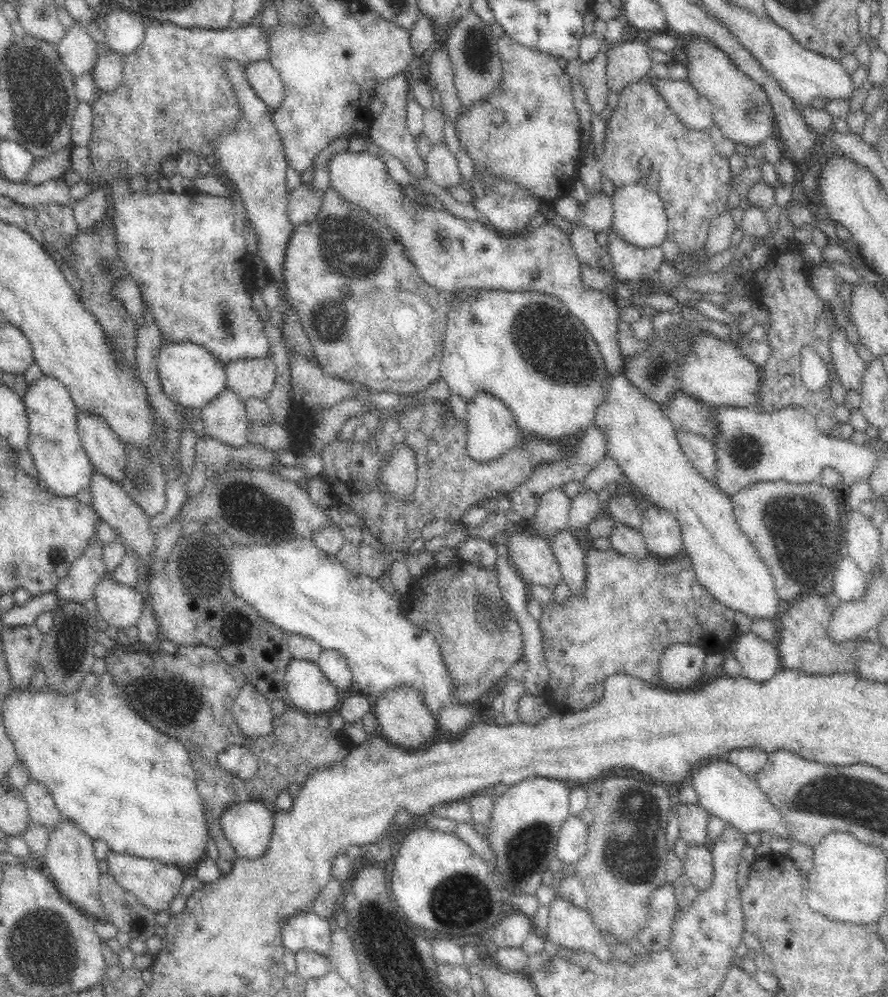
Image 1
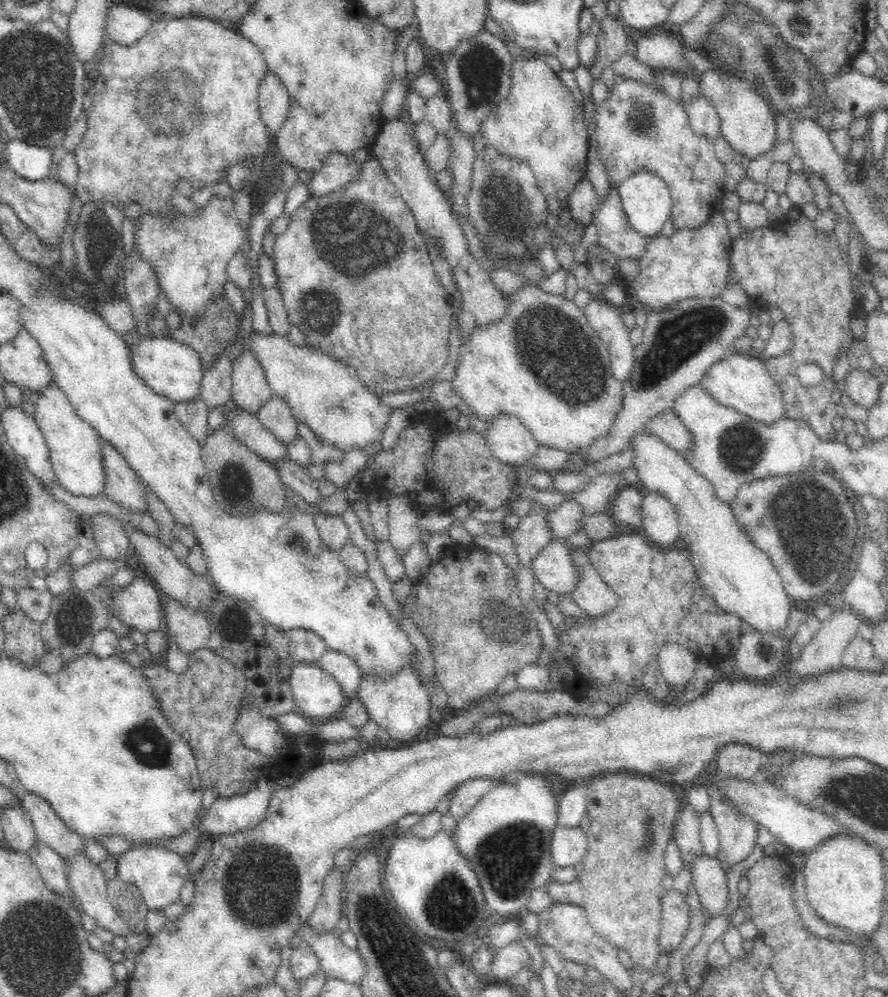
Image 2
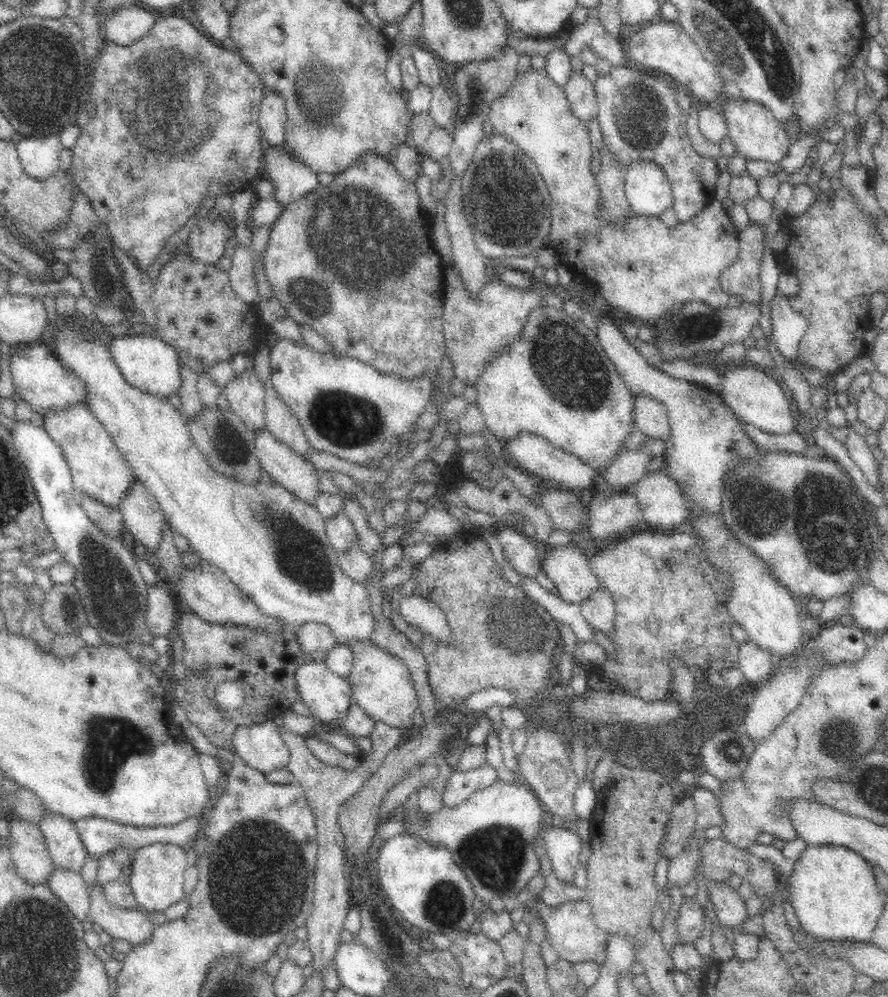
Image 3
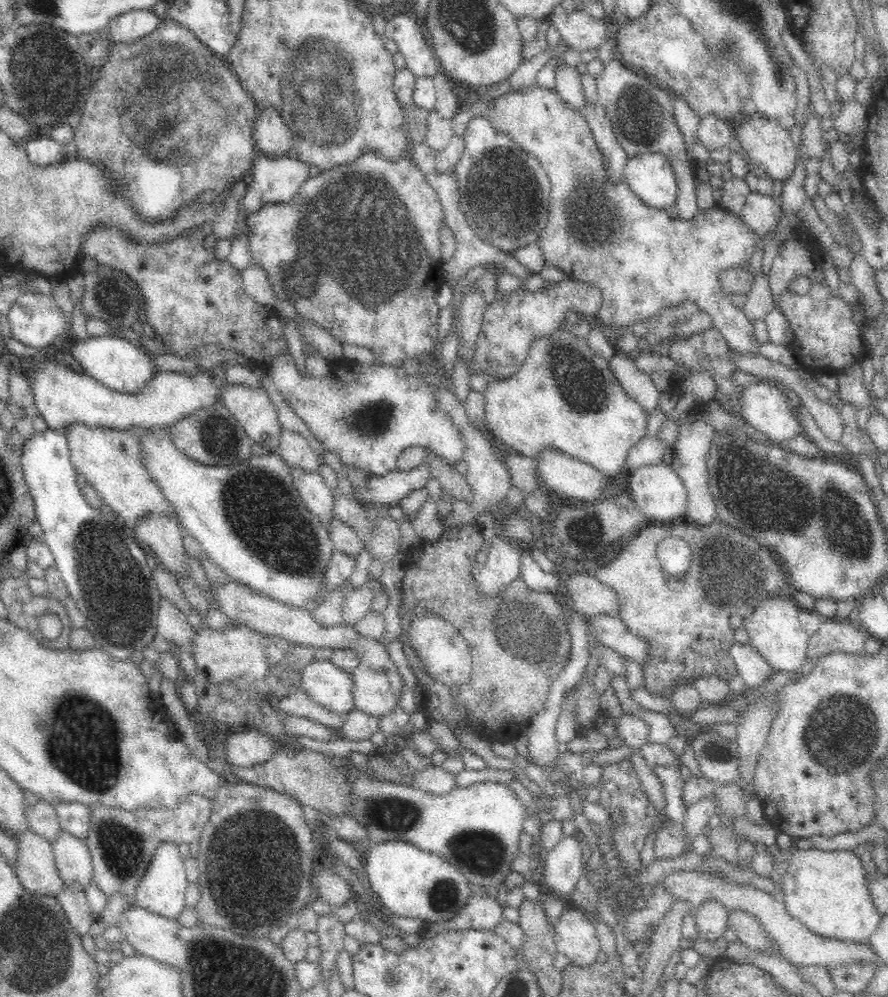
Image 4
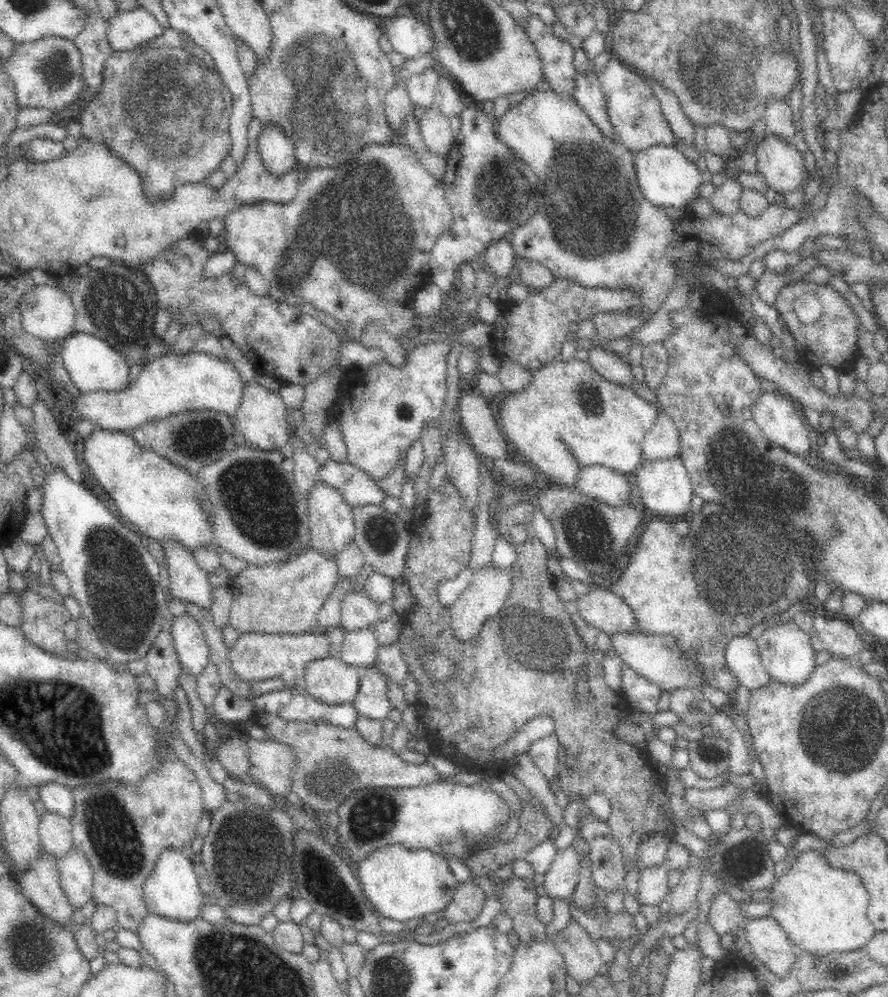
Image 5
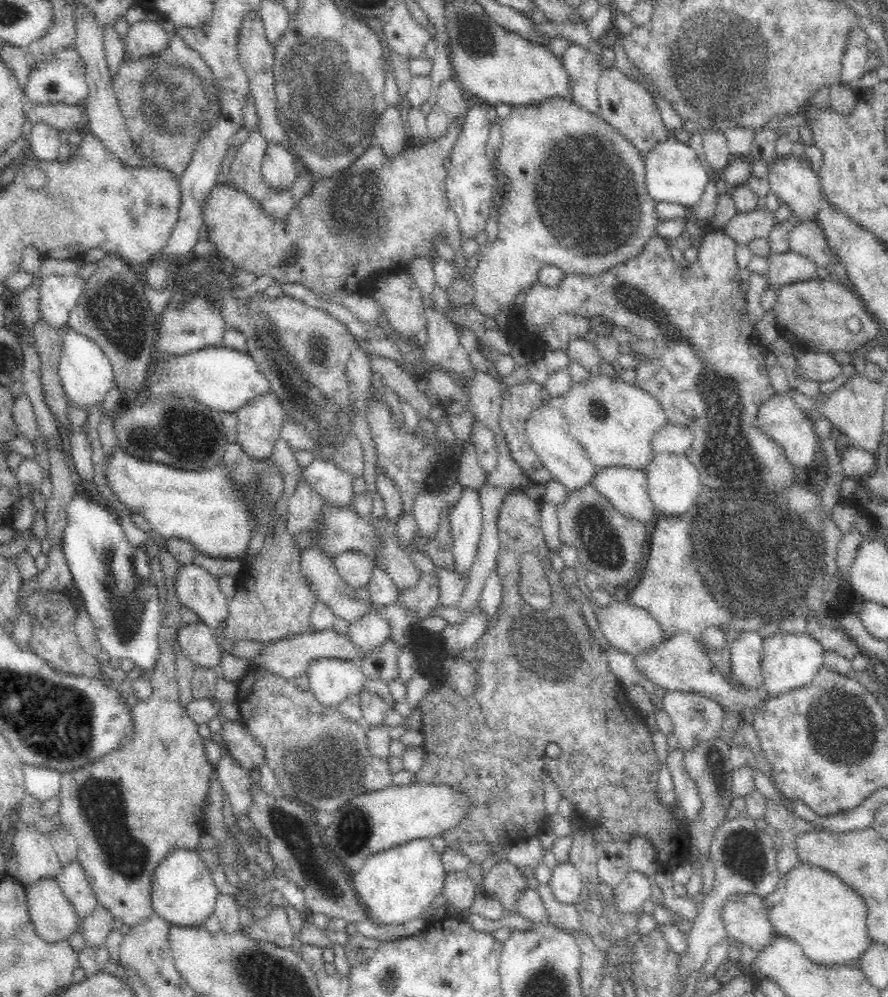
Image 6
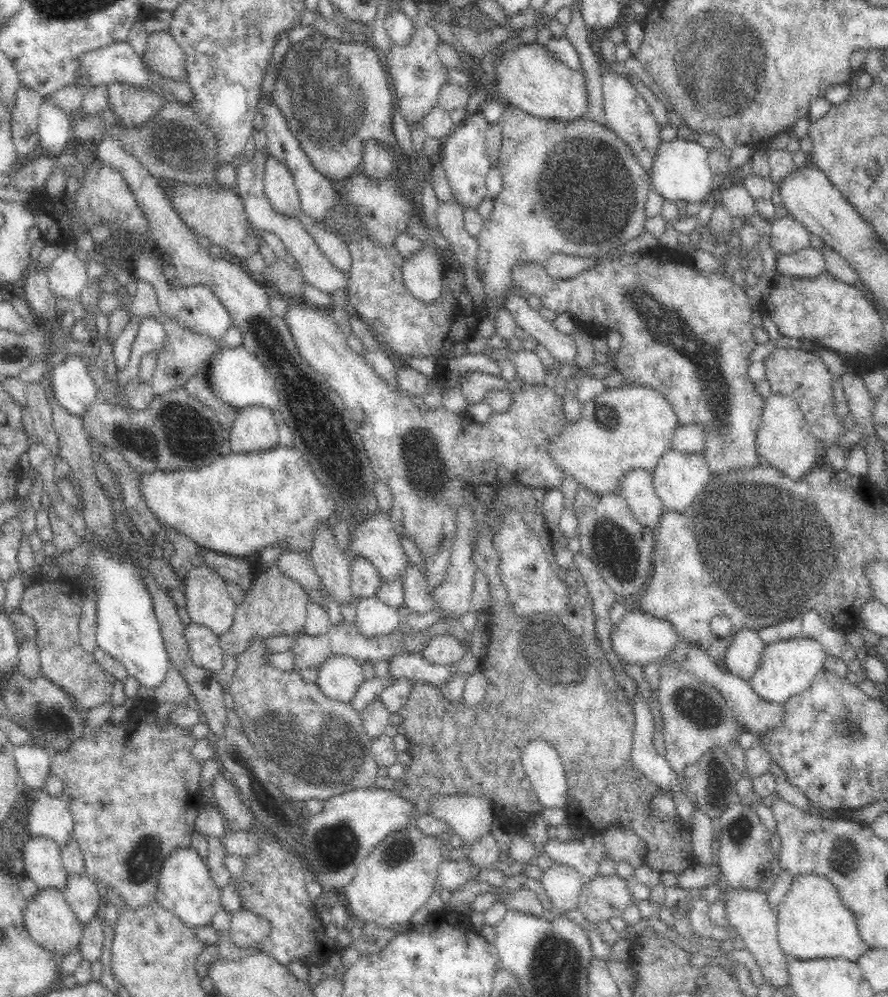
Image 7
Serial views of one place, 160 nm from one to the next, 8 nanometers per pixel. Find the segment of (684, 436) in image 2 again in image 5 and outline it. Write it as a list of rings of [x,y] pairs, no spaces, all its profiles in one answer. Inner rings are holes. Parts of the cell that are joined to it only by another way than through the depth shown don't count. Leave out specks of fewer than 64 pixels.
[[[588,347],[588,363],[594,370],[598,371],[606,380],[616,383],[625,389],[635,392],[634,384],[636,380],[632,374],[632,368],[629,362],[624,362],[612,352],[600,350],[600,348]]]

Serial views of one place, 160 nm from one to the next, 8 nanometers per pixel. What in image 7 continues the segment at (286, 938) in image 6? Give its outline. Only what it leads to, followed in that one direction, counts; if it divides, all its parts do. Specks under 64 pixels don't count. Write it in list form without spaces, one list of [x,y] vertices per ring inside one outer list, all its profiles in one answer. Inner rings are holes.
[[[242,908],[239,912],[234,913],[230,936],[236,946],[252,949],[268,938],[270,931],[271,922],[269,920]]]

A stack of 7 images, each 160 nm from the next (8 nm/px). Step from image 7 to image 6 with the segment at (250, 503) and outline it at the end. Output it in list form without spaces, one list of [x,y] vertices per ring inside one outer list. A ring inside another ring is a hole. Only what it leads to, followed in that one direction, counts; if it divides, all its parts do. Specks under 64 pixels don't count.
[[[117,444],[111,453],[104,453],[104,478],[112,494],[130,514],[140,514],[148,521],[151,532],[160,534],[166,540],[180,539],[194,545],[202,554],[212,558],[237,559],[248,546],[252,534],[252,515],[242,501],[242,493],[234,491],[228,471],[222,463],[201,471],[187,471],[173,468],[154,460],[144,460],[126,452]],[[315,458],[301,474],[319,492],[323,502],[342,505],[353,502],[356,495],[352,485],[354,476],[344,472],[336,463]]]

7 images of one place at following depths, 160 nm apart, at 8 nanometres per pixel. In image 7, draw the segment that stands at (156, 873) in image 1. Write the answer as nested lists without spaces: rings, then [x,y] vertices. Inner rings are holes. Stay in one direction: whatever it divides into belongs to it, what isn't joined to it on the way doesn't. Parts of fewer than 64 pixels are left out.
[[[192,847],[174,851],[163,863],[157,886],[155,902],[172,912],[182,924],[191,929],[210,923],[222,907],[221,890],[212,880],[206,860]]]

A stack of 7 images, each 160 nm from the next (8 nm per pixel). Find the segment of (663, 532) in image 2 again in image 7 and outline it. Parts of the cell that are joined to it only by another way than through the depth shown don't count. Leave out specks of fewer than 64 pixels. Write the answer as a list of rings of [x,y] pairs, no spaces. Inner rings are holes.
[[[668,449],[654,466],[652,472],[652,484],[654,492],[658,495],[662,505],[662,514],[665,512],[686,512],[690,504],[698,500],[702,495],[708,480],[710,480],[710,469],[706,465],[702,453],[683,453]]]

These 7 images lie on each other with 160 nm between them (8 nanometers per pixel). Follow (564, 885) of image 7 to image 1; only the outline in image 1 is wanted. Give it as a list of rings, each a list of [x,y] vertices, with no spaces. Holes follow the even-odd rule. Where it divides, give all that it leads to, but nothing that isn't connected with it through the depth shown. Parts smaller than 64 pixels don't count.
[[[570,816],[559,831],[557,839],[558,862],[568,865],[578,862],[587,850],[588,825],[580,817]]]

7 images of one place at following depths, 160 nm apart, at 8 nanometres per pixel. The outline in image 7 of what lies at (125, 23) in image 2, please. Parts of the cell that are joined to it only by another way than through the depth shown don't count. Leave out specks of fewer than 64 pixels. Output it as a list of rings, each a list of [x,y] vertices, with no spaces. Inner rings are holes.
[[[169,31],[148,32],[145,45],[144,59],[149,68],[174,81],[186,80],[184,53]]]

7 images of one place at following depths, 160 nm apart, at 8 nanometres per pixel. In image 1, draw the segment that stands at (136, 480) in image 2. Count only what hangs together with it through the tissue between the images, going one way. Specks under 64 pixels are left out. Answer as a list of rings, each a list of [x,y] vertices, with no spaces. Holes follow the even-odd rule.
[[[79,410],[77,430],[91,464],[102,474],[123,484],[126,449],[120,437],[110,429],[108,421],[98,413]]]

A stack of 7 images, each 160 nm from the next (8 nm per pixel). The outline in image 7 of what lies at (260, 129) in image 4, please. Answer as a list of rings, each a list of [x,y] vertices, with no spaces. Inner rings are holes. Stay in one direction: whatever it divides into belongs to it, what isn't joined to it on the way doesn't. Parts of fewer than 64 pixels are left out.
[[[267,156],[263,189],[276,212],[294,218],[298,216],[300,199],[295,180],[290,169],[276,156]]]

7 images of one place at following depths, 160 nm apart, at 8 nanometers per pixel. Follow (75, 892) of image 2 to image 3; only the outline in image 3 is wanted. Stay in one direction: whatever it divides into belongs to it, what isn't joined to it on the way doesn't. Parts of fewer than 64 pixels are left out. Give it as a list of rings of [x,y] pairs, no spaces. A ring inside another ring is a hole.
[[[92,879],[94,884],[92,888],[88,888],[89,892],[89,912],[92,924],[96,923],[101,928],[101,931],[110,934],[111,938],[120,938],[128,940],[130,945],[142,944],[150,938],[152,930],[154,930],[154,924],[148,920],[147,915],[142,910],[132,910],[127,912],[125,909],[113,906],[107,899],[106,894],[103,891],[103,885],[100,884],[97,879]]]

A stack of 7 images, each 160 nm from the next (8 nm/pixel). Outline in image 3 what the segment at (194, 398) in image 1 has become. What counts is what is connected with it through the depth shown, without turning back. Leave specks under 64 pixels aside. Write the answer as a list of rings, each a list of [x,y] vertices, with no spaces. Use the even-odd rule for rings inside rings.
[[[125,336],[124,338],[111,337],[112,355],[118,365],[118,369],[124,375],[124,378],[136,388],[142,389],[151,395],[160,396],[164,399],[170,398],[181,389],[182,373],[184,368],[178,350],[172,345],[166,344],[158,336]]]

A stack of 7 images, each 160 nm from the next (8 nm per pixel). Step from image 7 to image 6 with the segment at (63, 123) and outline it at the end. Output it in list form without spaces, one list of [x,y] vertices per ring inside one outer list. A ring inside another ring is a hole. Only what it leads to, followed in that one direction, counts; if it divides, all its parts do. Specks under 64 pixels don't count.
[[[44,123],[33,125],[28,141],[28,156],[37,161],[56,161],[61,140],[58,131]]]

